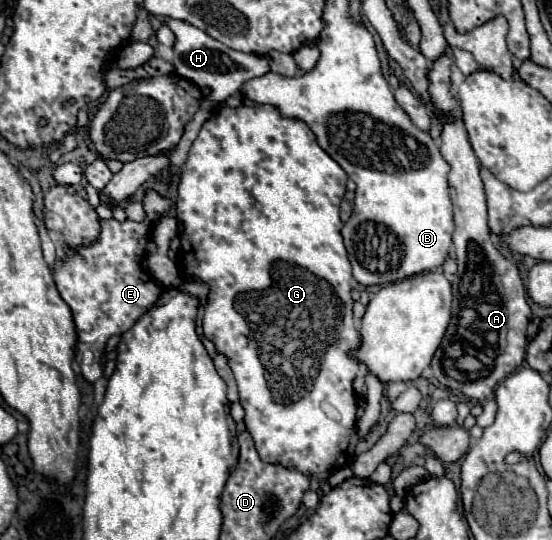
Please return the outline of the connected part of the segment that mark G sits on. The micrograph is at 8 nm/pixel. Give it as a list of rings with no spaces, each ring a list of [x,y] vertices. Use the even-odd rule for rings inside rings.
[[[241,96],[229,98],[221,110],[209,118],[199,136],[195,138],[189,158],[181,170],[181,180],[177,186],[177,220],[183,224],[181,228],[181,272],[183,276],[191,276],[199,282],[205,282],[209,286],[209,296],[203,312],[203,334],[207,340],[211,340],[217,348],[219,354],[227,356],[227,364],[231,366],[237,386],[239,386],[239,402],[245,410],[245,426],[247,432],[251,434],[255,448],[261,456],[263,462],[269,464],[283,464],[283,466],[293,466],[305,474],[317,474],[317,472],[327,472],[335,468],[343,468],[351,462],[351,452],[349,452],[349,440],[353,440],[353,454],[357,446],[357,396],[353,390],[353,380],[361,368],[359,360],[353,356],[353,352],[359,348],[361,336],[355,328],[353,320],[353,298],[351,298],[351,264],[347,260],[347,252],[343,246],[341,238],[341,228],[343,222],[339,218],[339,204],[345,196],[345,182],[347,174],[345,170],[323,150],[319,148],[313,132],[309,126],[301,120],[291,120],[283,118],[277,108],[267,106],[267,104],[253,104],[247,102]],[[253,272],[269,272],[273,284],[269,288],[255,290],[253,288]]]

